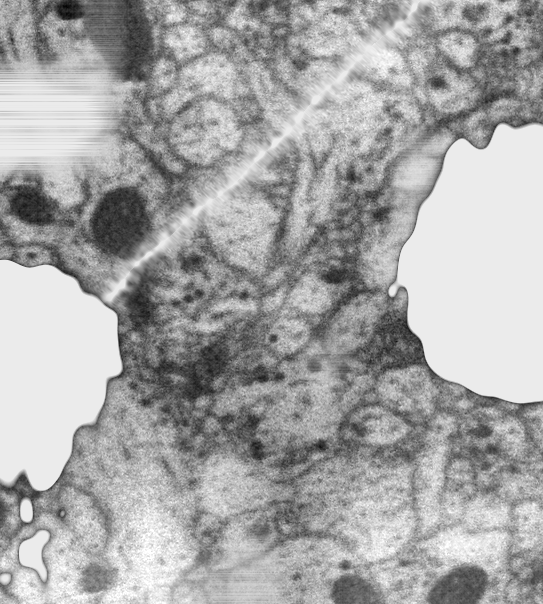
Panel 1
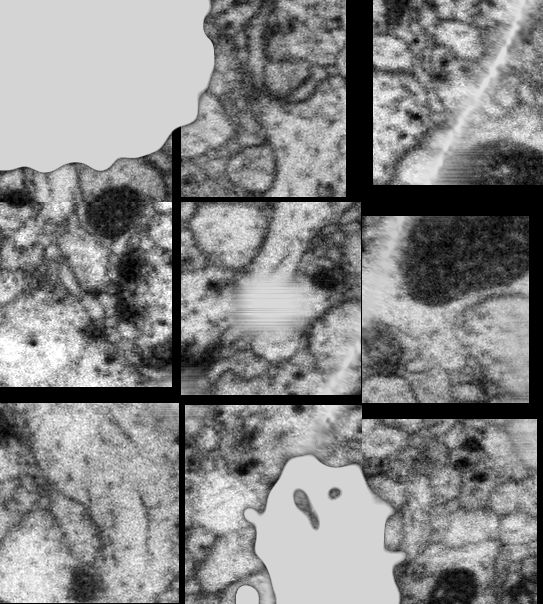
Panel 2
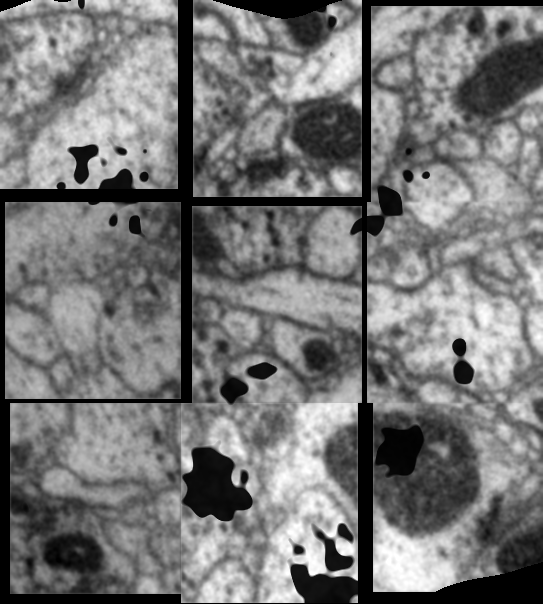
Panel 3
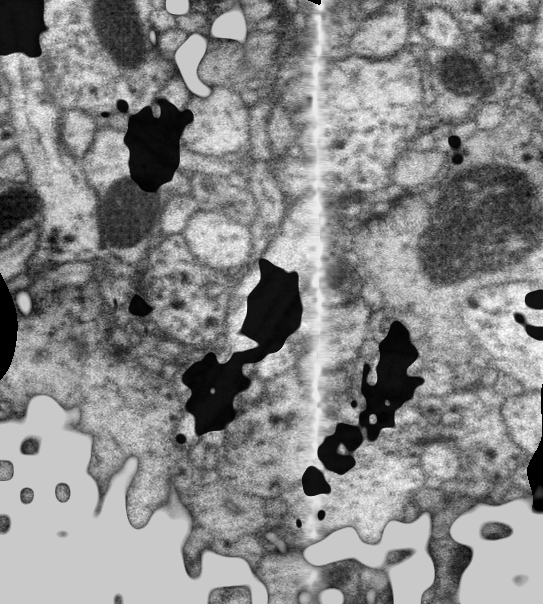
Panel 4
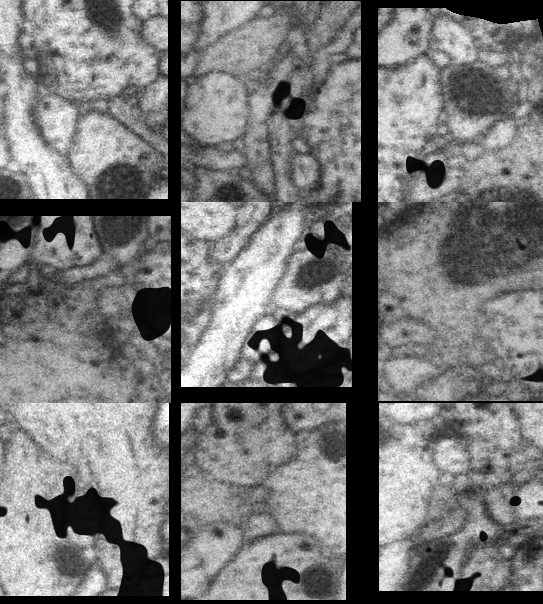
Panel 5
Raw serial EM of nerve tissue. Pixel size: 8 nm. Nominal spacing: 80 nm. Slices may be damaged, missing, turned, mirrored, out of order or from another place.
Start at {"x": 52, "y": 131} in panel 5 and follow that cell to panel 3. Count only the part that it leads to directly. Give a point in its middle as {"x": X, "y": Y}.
{"x": 397, "y": 75}

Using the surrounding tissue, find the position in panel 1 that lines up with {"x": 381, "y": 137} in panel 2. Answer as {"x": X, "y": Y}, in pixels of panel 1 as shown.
{"x": 377, "y": 143}

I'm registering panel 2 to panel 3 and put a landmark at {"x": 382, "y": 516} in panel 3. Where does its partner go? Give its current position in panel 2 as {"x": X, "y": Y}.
{"x": 506, "y": 283}

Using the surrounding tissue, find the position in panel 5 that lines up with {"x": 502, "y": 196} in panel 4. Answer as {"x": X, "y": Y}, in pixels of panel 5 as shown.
{"x": 517, "y": 203}

